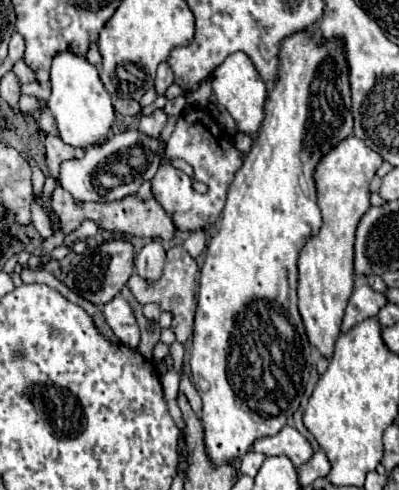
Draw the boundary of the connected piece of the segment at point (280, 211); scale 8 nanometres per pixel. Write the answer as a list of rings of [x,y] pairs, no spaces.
[[[306,29],[298,31],[290,37],[286,37],[280,43],[278,51],[278,77],[274,89],[268,93],[264,101],[264,121],[260,125],[260,131],[254,137],[252,149],[246,155],[242,167],[236,171],[236,177],[228,189],[226,207],[222,211],[222,219],[218,225],[218,231],[210,239],[206,247],[206,263],[200,271],[200,291],[198,291],[198,309],[196,309],[196,321],[194,321],[194,337],[192,337],[192,351],[190,351],[190,371],[192,371],[192,383],[202,397],[202,427],[204,427],[204,443],[206,453],[214,467],[234,463],[236,459],[242,459],[248,451],[252,451],[252,443],[260,437],[276,435],[288,421],[288,417],[298,409],[300,399],[304,395],[312,359],[310,359],[310,343],[304,333],[304,325],[296,307],[296,285],[298,285],[298,255],[306,241],[314,235],[318,235],[322,227],[322,215],[318,207],[318,193],[316,193],[316,181],[314,171],[320,163],[320,159],[336,147],[340,141],[352,135],[352,101],[350,101],[350,65],[344,53],[344,39],[342,37],[324,37],[320,29]]]

